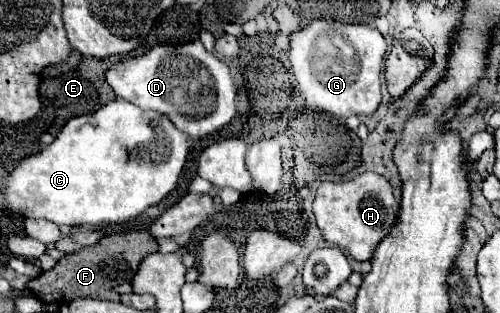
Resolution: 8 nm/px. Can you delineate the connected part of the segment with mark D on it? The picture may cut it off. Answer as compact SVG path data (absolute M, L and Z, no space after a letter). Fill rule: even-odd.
M200 39L184 45L156 45L148 53L122 59L106 71L114 93L140 109L160 111L190 139L200 139L224 127L236 115L236 89L224 61L208 53Z

